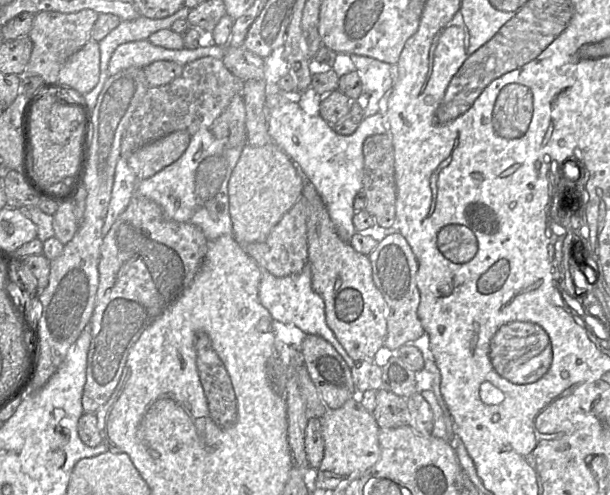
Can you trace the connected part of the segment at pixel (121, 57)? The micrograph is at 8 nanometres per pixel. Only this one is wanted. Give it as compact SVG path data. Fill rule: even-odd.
M148 39L127 42L119 45L113 52L108 64L108 72L110 76L130 67L144 68L156 61L172 61L184 66L203 57L222 60L225 48L212 45L199 46L196 49L173 50L153 45Z

